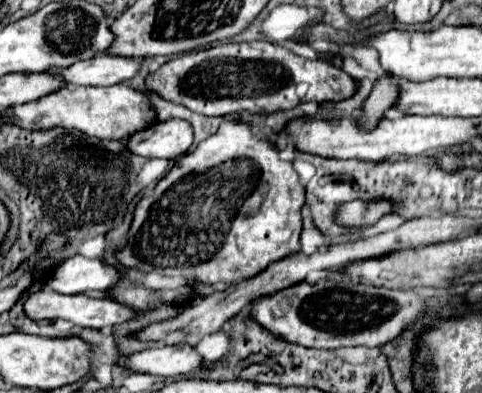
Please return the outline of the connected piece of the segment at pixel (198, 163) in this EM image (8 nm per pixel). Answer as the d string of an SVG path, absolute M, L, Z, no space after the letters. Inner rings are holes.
M241 119L221 121L219 131L201 141L193 153L181 155L173 169L157 183L149 197L143 197L135 209L129 231L131 247L117 253L125 267L155 271L161 255L161 275L195 275L201 283L215 285L219 281L239 283L261 273L269 263L297 253L303 229L301 209L305 205L305 187L293 169L293 161L279 159L279 149L273 139L257 137L249 123Z

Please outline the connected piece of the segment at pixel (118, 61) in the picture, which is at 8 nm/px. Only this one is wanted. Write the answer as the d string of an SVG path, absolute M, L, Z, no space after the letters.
M101 53L101 57L79 61L71 67L65 67L65 69L51 69L51 73L63 73L67 85L101 85L101 87L105 87L105 85L131 81L139 73L139 69L141 69L141 61L137 61L137 59L127 59L127 57L119 57L119 55L111 55L111 53Z

